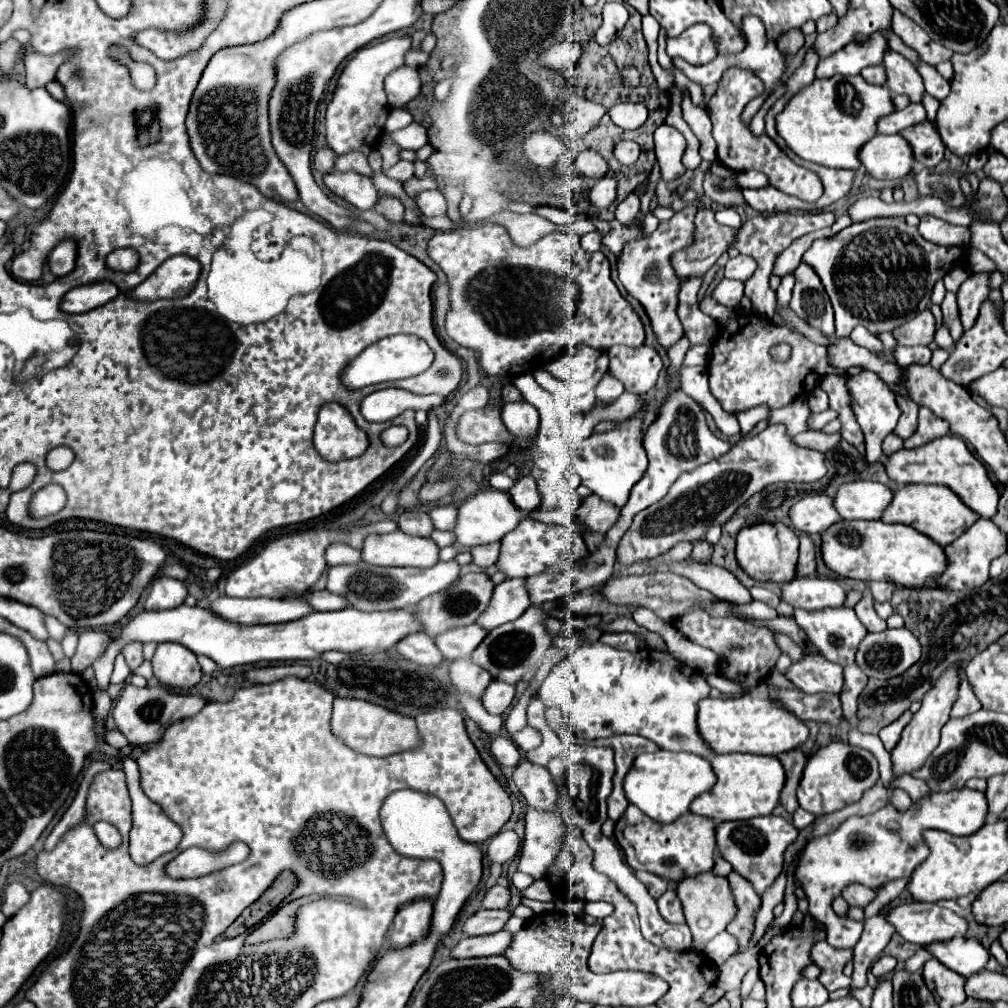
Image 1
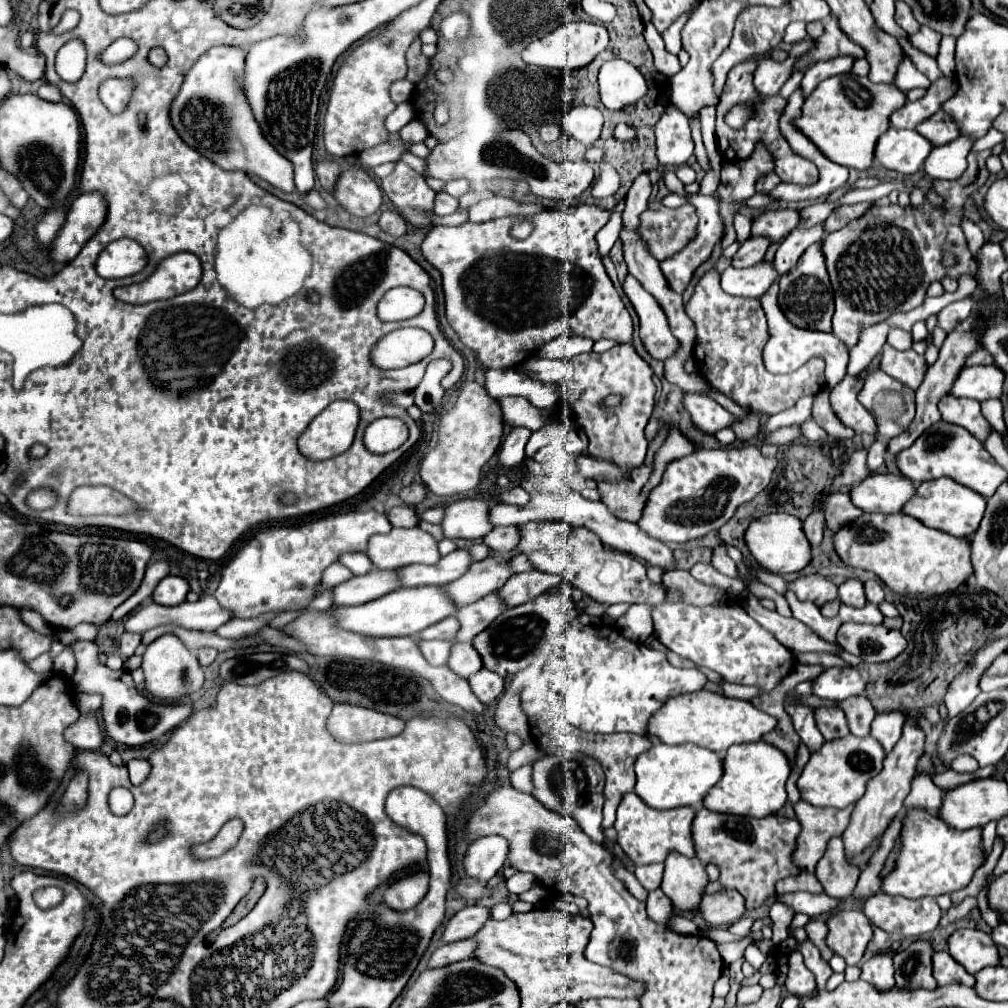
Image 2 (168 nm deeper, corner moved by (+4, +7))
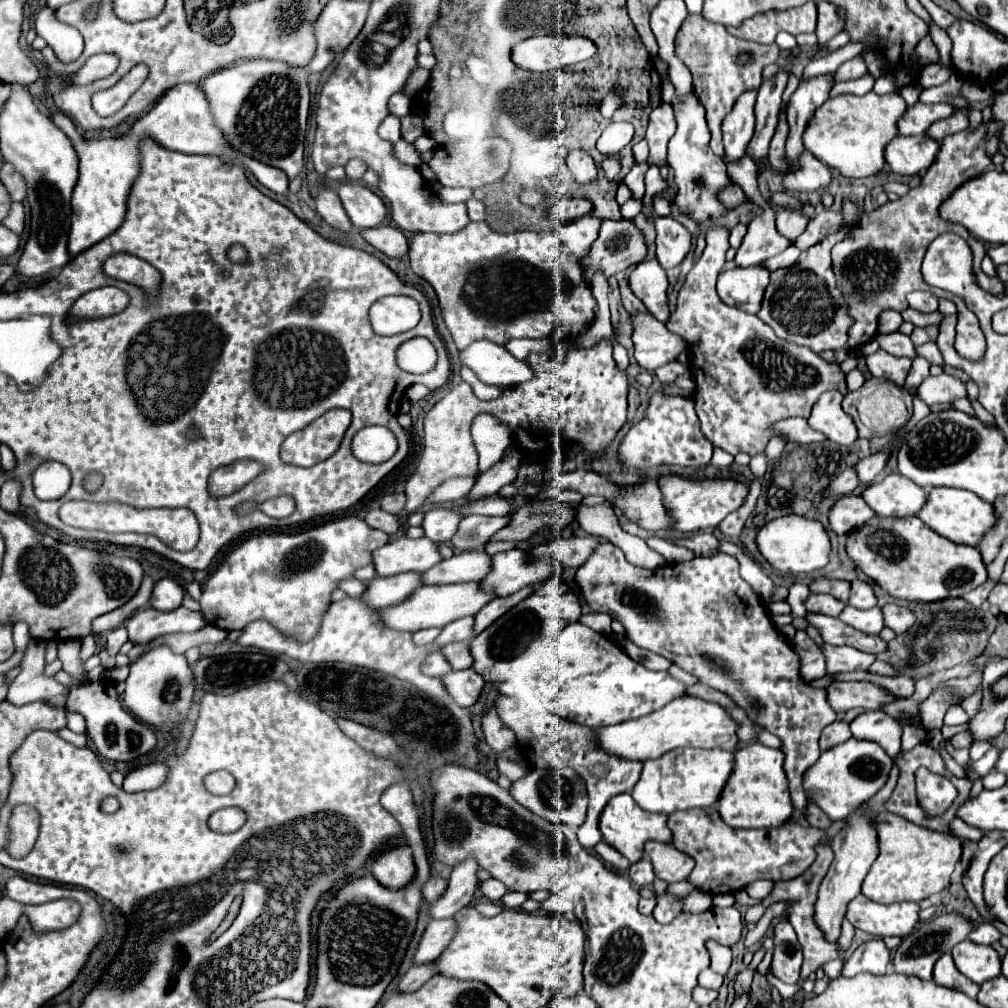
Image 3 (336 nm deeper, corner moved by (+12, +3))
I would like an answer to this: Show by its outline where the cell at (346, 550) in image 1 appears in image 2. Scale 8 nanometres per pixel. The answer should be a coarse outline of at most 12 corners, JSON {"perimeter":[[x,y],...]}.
{"perimeter":[[364,552],[344,554],[340,562],[354,576],[372,570],[372,562]]}

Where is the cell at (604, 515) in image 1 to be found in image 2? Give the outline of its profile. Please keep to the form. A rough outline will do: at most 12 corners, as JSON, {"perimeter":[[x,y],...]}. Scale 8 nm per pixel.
{"perimeter":[[642,464],[618,482],[600,480],[602,502],[638,522],[652,466]]}

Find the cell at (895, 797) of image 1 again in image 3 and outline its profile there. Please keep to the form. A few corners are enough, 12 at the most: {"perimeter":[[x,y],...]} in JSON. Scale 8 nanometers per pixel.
{"perimeter":[[848,920],[842,922],[842,934],[838,940],[848,950],[854,926]]}

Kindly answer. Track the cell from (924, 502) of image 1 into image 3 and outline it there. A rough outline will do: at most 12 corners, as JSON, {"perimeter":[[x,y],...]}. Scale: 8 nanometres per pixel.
{"perimeter":[[932,488],[916,512],[930,530],[978,546],[994,508],[968,490]]}

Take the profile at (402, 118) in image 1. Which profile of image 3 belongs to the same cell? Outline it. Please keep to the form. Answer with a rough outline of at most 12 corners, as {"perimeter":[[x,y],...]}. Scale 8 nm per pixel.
{"perimeter":[[400,118],[382,120],[378,134],[392,144],[400,140]]}

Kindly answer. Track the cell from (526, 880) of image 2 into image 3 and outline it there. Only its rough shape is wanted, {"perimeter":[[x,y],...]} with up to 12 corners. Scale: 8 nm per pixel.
{"perimeter":[[496,878],[480,884],[488,900],[500,900],[508,888]]}

